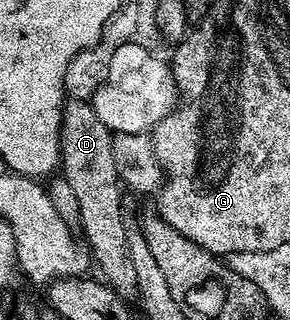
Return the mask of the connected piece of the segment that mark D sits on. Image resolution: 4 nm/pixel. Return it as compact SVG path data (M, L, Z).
M68 100L63 106L63 130L59 144L61 160L61 177L73 187L73 195L77 195L79 208L79 225L83 229L82 240L89 250L90 256L99 264L102 280L110 285L120 297L127 299L137 287L137 271L133 268L133 259L129 259L128 222L123 222L123 197L119 194L121 182L117 175L117 167L113 163L113 134L101 119L97 119L97 111L90 101Z

